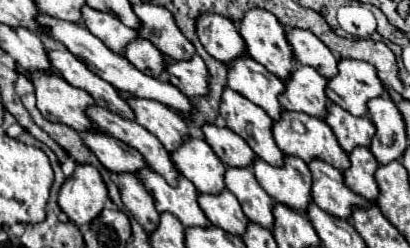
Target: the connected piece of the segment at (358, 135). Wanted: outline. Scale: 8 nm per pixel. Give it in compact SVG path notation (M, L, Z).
M329 103L325 123L331 127L341 149L347 153L357 145L367 147L371 143L373 131L375 131L375 127L367 115L365 117L353 117L335 103Z

